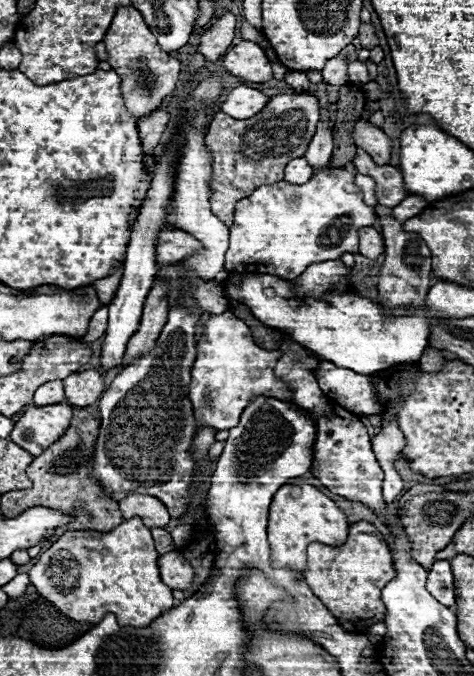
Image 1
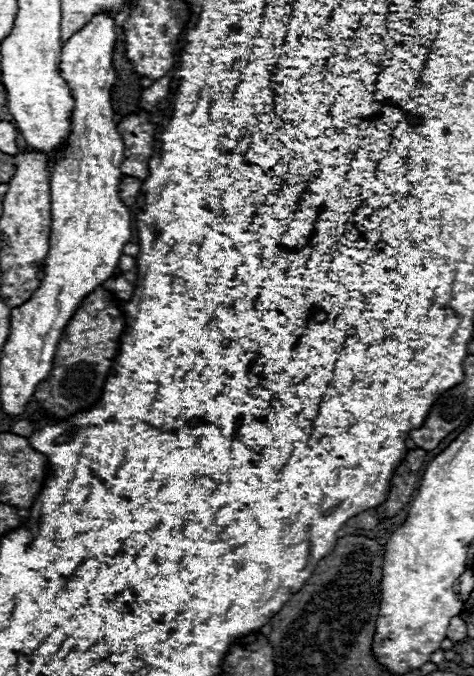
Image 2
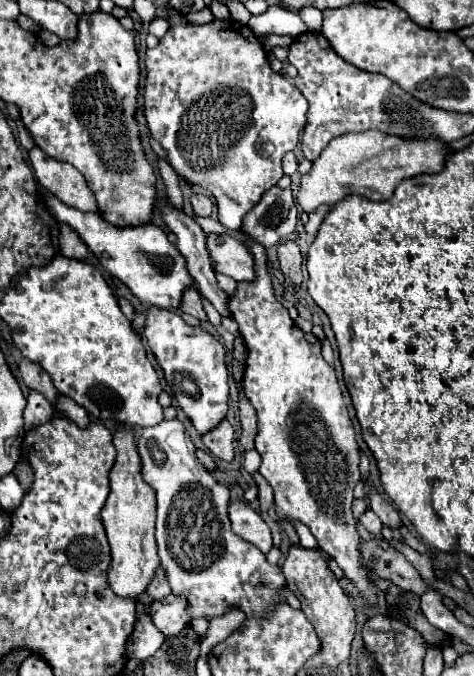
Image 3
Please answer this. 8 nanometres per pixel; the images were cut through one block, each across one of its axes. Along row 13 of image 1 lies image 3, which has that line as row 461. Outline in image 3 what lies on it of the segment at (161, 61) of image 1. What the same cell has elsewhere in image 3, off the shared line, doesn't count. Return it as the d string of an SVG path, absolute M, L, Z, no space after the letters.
M118 430L114 434L114 444L116 444L118 456L110 472L110 494L102 508L102 522L106 528L106 536L110 542L110 556L112 556L112 562L108 568L108 584L116 596L140 600L150 580L154 578L156 568L160 566L156 540L154 540L156 496L154 496L154 490L142 480L134 434L130 430Z

